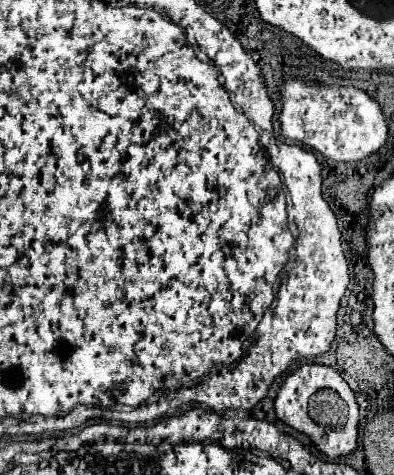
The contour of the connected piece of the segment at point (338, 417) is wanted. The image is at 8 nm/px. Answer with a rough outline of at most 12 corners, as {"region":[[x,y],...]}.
{"region":[[301,365],[275,413],[329,459],[357,451],[355,393],[333,367]]}

